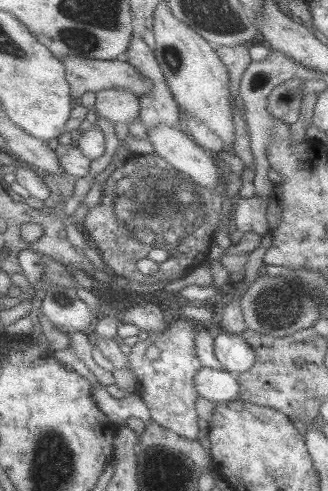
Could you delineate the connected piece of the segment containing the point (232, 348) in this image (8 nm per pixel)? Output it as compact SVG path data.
M226 331L215 338L215 353L224 370L236 375L249 371L258 361L257 352L242 334Z

